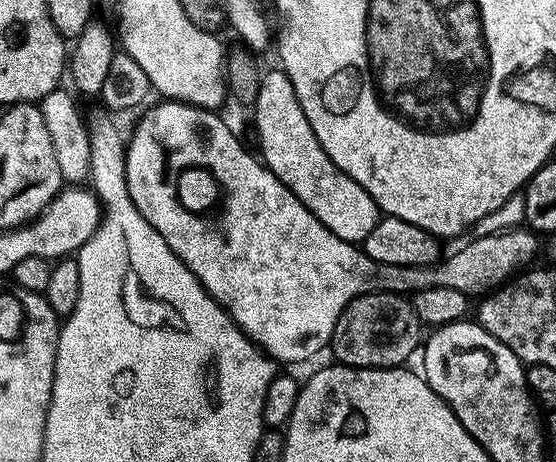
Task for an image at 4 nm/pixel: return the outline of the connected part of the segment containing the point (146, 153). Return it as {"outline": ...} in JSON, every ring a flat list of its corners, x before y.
{"outline":[[179,102,160,103,164,104,152,109,141,120,140,126,132,136,132,140,130,136,126,144,124,177,128,180,130,198,134,202,134,206,138,206,142,218,146,218,146,222,150,222,150,226,154,226,154,230,158,230,158,234,162,234,162,238,166,238,166,246,170,246,170,250,174,250,174,254,178,254,180,261,192,271,194,278,198,278,198,282,202,287,227,310,232,321,245,332,248,339,261,352,271,356,277,362,306,359,310,354,317,353,322,347,331,345,334,326,338,322,342,310,346,310,346,306,355,296,362,296,377,287,376,272,381,272,384,275,382,288,386,292,411,294,413,292,421,292,426,288,433,288,434,286,450,286,454,290,467,294,469,297,476,298,481,294,487,294,499,288,501,284,513,279,514,273,523,269,525,267,525,265,523,266,524,262,536,252,537,233,527,227,517,226,507,232,501,232,499,236,476,236,472,238,472,241,465,248,458,249,453,256,445,255,439,262,427,268,407,268,406,266,394,266,393,264,381,264,378,268,378,265,364,252,363,247,346,242,342,238,338,238,338,234,326,230,326,226,322,226,322,222,318,222,318,218,314,218,314,214,310,214,310,210,306,210,306,206,302,206,300,199,263,162,257,159,255,155,252,157,244,149,243,142,216,117,219,115,215,111,206,108,195,108,193,104,181,104]]}

